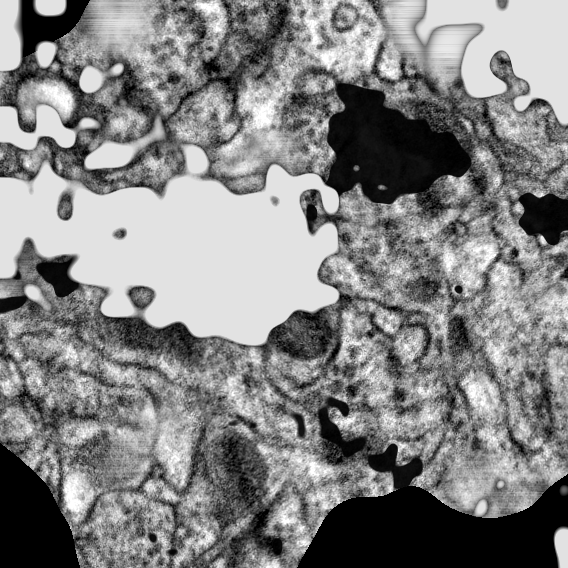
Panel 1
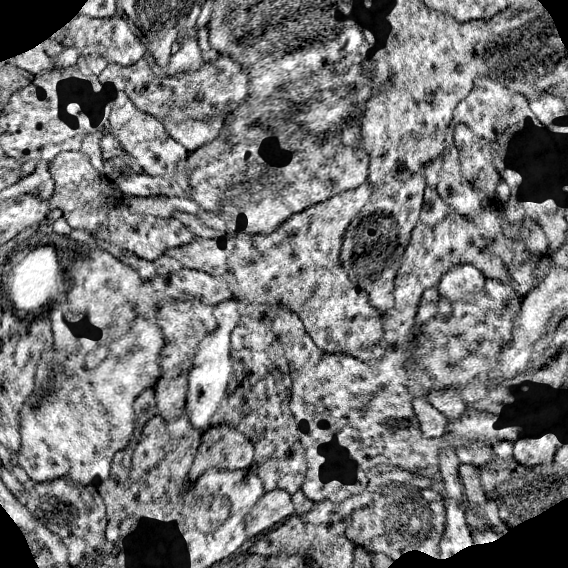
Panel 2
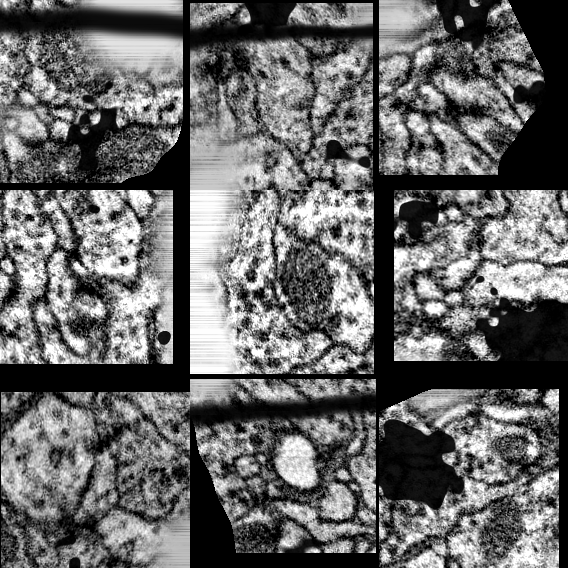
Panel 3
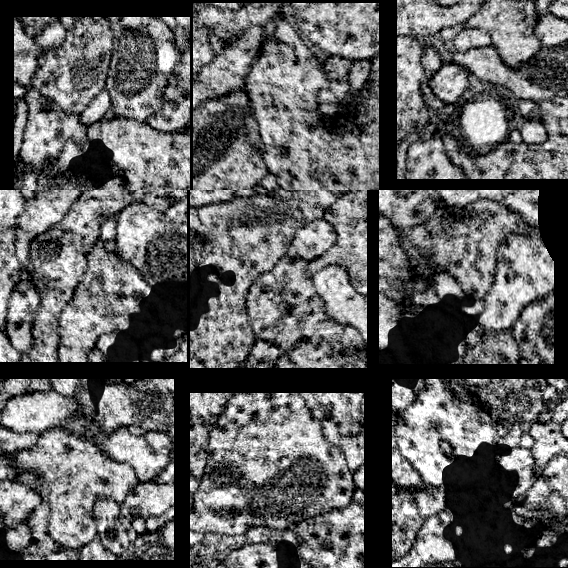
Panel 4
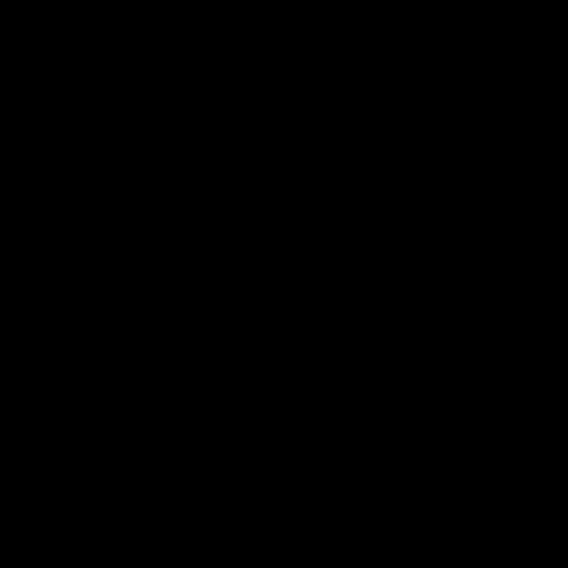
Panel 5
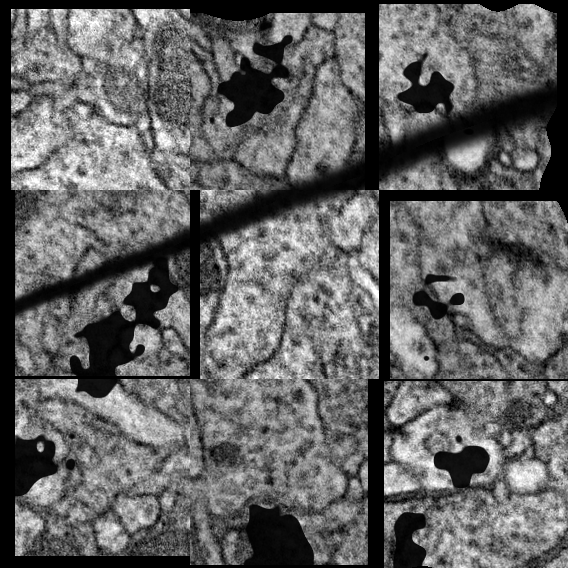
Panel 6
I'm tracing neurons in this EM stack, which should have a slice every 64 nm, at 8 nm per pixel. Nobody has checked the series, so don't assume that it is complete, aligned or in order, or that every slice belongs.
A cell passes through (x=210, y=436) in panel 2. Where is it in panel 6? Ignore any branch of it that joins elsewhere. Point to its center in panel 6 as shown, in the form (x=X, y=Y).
(x=418, y=394)

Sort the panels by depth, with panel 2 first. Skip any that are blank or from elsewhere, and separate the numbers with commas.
2, 6, 3, 4, 1

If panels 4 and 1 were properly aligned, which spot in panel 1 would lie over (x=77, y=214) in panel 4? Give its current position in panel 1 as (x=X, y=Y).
(x=290, y=429)

